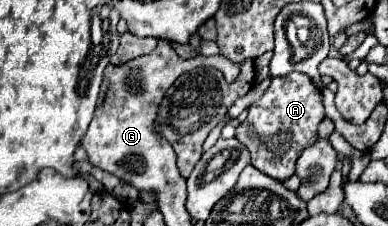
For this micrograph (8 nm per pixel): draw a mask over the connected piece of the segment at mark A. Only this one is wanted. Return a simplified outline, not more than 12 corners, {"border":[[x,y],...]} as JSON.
{"border":[[305,74],[275,76],[235,138],[283,182],[325,112]]}

